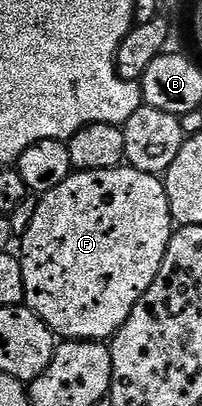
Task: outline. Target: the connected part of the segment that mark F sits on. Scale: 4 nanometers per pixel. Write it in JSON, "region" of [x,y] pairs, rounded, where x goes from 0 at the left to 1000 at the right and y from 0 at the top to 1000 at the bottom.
{"region":[[[639,409],[545,419],[446,419],[441,424],[361,421],[356,431],[327,438],[327,448],[307,448],[307,458],[267,458],[267,468],[213,475],[178,493],[168,537],[149,537],[149,557],[119,569],[114,581],[94,584],[89,628],[109,655],[109,695],[129,695],[119,749],[149,764],[168,764],[168,773],[188,773],[188,783],[208,783],[208,793],[228,793],[228,803],[252,808],[282,830],[317,837],[550,840],[554,830],[574,825],[574,815],[624,793],[624,783],[644,783],[644,773],[703,734],[703,724],[723,724],[723,714],[743,714],[743,704],[802,655],[802,635],[822,635],[822,606],[842,606],[856,569],[861,544],[842,498],[812,466],[812,446],[787,431],[703,426],[703,421]]]}

